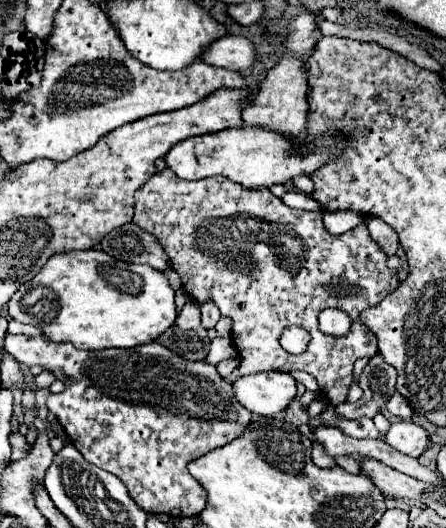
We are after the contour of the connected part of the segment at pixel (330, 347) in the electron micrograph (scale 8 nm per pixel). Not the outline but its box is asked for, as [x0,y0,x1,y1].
[142,169,398,405]

